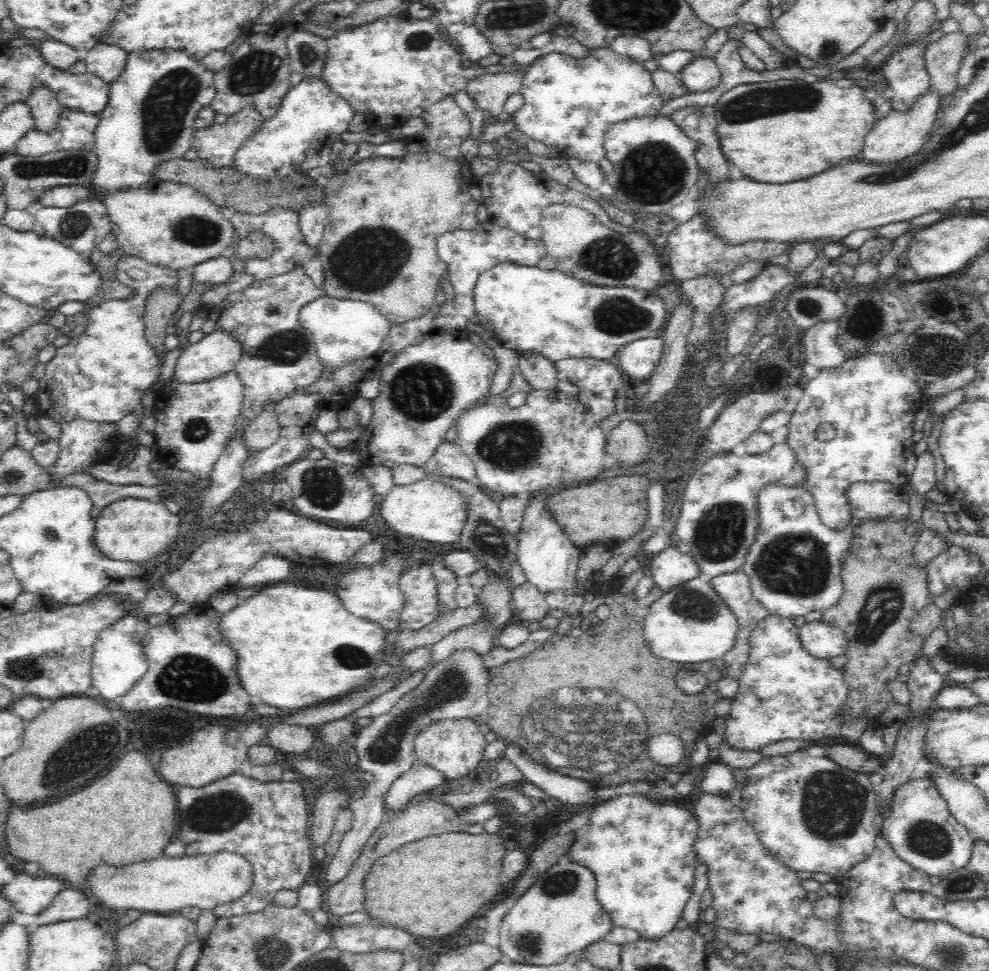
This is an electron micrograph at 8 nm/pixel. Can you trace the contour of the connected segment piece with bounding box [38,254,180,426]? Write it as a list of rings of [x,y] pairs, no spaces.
[[[121,255],[113,272],[113,277],[122,284],[132,288],[133,296],[103,302],[102,306],[90,309],[86,316],[86,324],[75,341],[68,342],[56,349],[52,360],[45,364],[45,373],[39,379],[39,407],[42,416],[50,418],[58,425],[74,419],[90,422],[116,424],[141,404],[144,392],[150,389],[160,372],[161,359],[154,353],[145,337],[145,308],[148,297],[157,290],[174,291],[176,293],[178,271],[160,268],[148,264],[141,258]]]

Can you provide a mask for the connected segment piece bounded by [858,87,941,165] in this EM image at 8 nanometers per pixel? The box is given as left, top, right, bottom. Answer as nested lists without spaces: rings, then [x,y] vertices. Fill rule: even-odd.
[[[932,87],[923,94],[911,108],[911,111],[897,111],[893,109],[887,116],[876,121],[874,128],[866,135],[863,149],[859,160],[870,165],[887,165],[906,160],[909,156],[916,154],[926,143],[928,136],[937,125],[939,113],[938,93]]]

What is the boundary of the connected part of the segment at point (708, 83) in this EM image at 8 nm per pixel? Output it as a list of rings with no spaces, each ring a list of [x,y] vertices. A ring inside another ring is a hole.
[[[697,56],[678,75],[685,89],[692,93],[712,90],[720,82],[720,71],[715,61],[701,56]]]

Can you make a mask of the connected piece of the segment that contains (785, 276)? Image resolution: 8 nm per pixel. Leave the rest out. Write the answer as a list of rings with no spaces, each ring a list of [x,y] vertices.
[[[767,264],[762,271],[750,281],[730,285],[718,304],[718,310],[724,317],[734,314],[740,309],[759,307],[771,300],[788,284],[794,283],[794,275],[788,267]]]

